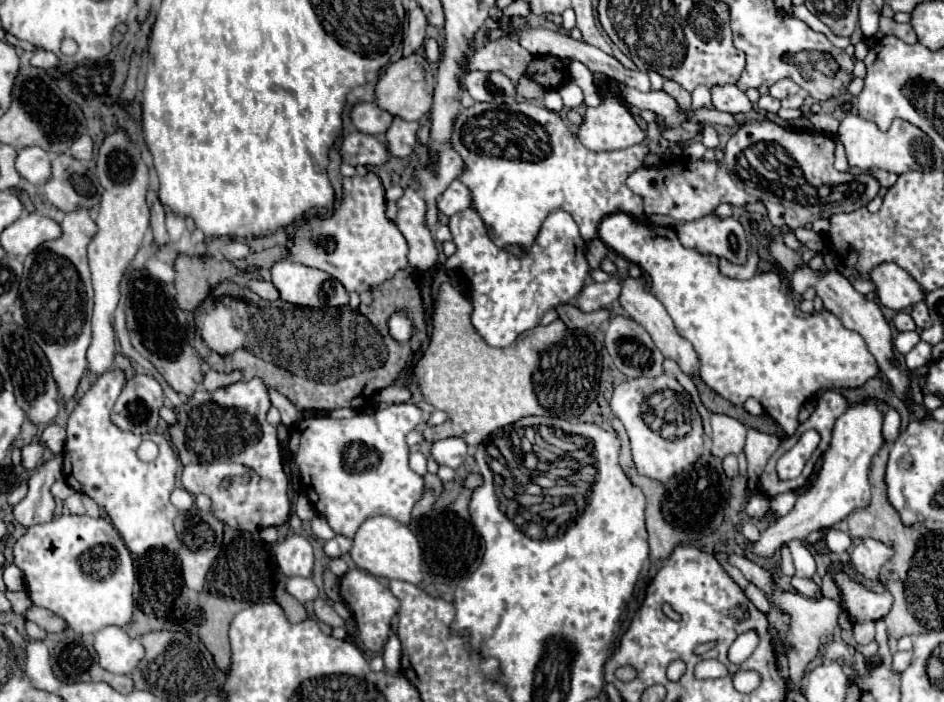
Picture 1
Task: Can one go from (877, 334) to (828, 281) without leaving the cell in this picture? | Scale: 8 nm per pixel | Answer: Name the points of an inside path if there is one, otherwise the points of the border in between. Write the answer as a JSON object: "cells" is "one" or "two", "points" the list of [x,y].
{"cells":"one","points":[[852,310],[842,293]]}

